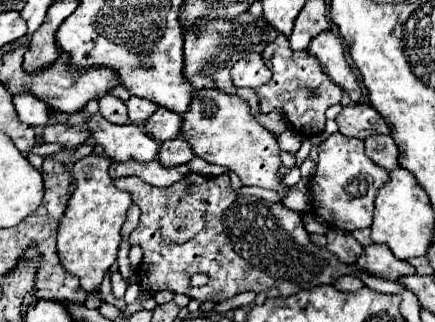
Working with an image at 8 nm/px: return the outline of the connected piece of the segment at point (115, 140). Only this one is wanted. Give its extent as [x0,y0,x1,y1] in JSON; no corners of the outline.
[68,110,158,162]

